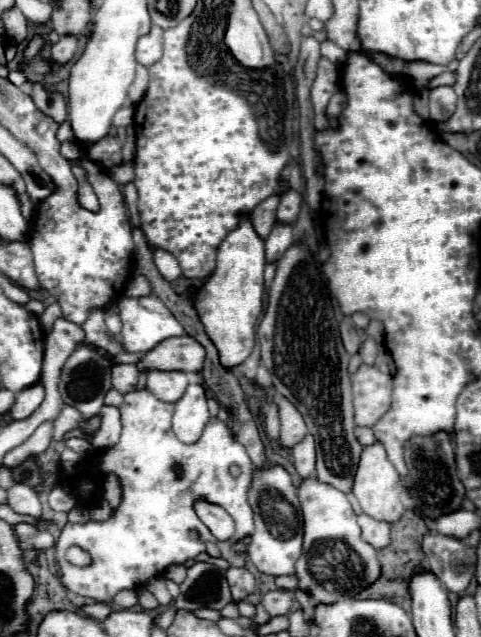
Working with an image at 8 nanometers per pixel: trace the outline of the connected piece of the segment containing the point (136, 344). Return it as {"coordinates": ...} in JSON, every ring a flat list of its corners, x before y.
{"coordinates":[[157,296,121,298,118,308,123,320,121,342,127,352,145,354,165,338,185,334,183,326]]}

